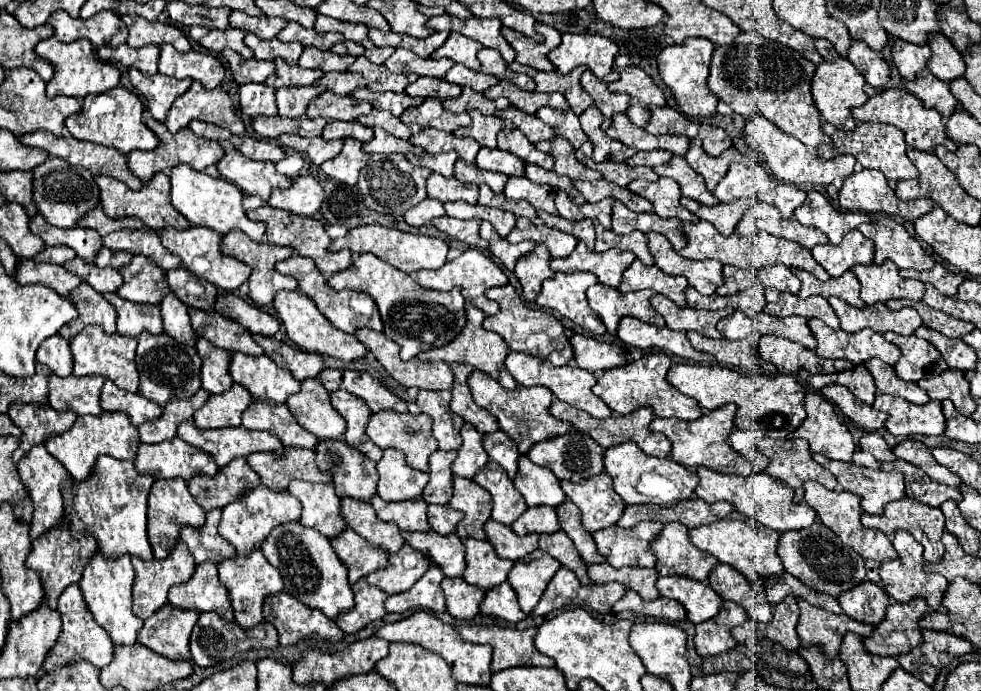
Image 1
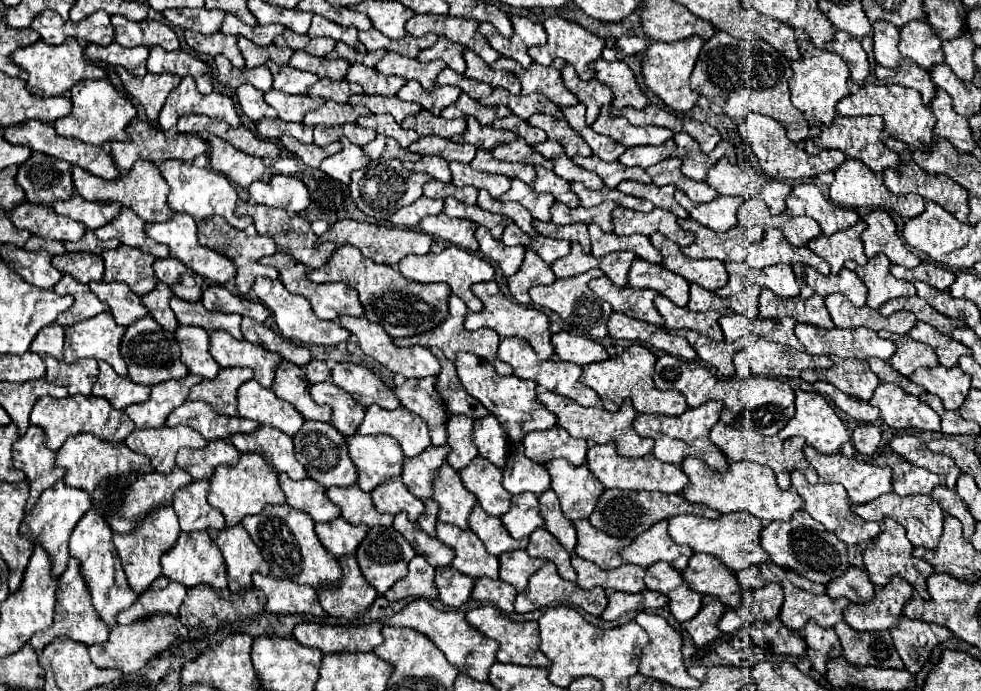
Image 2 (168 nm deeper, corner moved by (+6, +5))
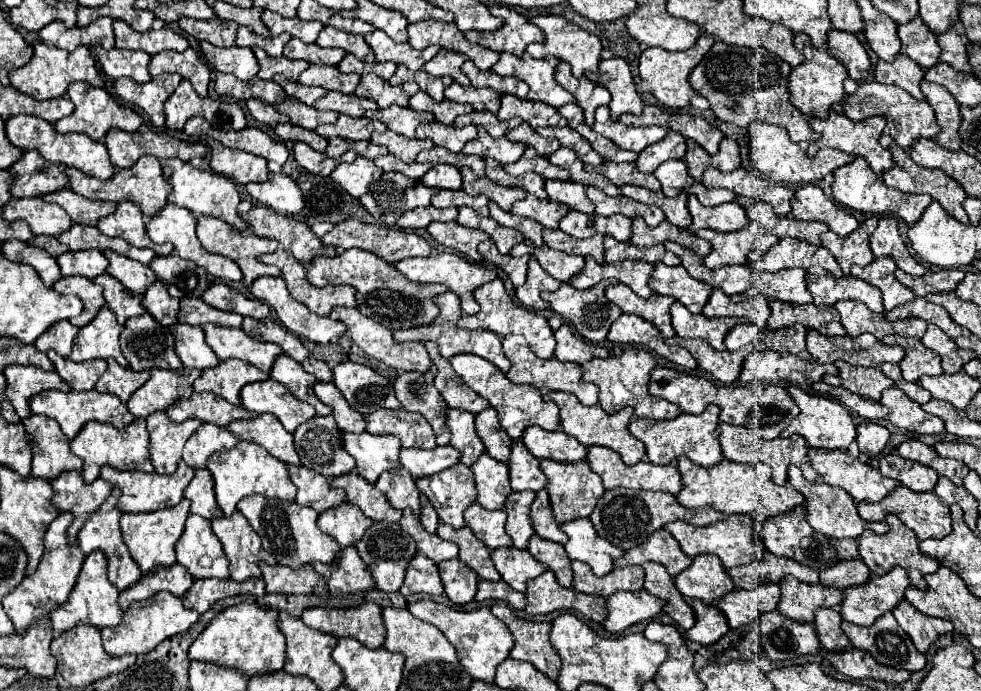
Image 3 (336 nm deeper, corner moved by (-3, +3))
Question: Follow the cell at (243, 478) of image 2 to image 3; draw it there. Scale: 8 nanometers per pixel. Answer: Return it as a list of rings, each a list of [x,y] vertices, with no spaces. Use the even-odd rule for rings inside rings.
[[[240,441],[236,447],[220,451],[210,457],[208,471],[214,477],[214,489],[216,489],[216,501],[224,515],[234,515],[236,505],[250,495],[262,495],[262,497],[284,497],[286,501],[294,501],[296,487],[288,479],[286,463],[272,457],[264,447]]]

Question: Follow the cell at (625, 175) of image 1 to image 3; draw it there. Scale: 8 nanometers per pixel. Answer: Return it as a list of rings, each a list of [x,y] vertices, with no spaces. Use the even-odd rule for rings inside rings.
[[[604,161],[598,167],[592,165],[584,165],[586,171],[596,171],[600,175],[606,175],[614,185],[640,185],[652,191],[660,191],[660,181],[656,181],[654,175],[644,175],[642,171],[638,171],[638,167],[634,163],[612,163],[612,161]]]

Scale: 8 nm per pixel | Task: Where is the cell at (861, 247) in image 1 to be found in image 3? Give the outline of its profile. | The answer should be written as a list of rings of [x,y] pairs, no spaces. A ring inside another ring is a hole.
[[[876,219],[864,221],[854,233],[848,237],[838,237],[834,231],[826,231],[822,235],[822,247],[826,247],[842,267],[844,275],[850,275],[850,265],[868,265],[874,261],[868,239],[876,229]]]

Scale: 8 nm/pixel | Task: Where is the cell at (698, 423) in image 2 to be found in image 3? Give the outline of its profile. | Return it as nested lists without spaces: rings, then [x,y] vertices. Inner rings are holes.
[[[710,405],[704,413],[692,415],[692,413],[680,413],[676,419],[670,421],[654,421],[654,419],[632,419],[628,429],[630,433],[644,441],[646,455],[656,465],[670,465],[680,455],[686,455],[700,467],[714,467],[718,465],[722,457],[722,449],[718,443],[718,425],[720,425],[720,409],[716,405]]]

